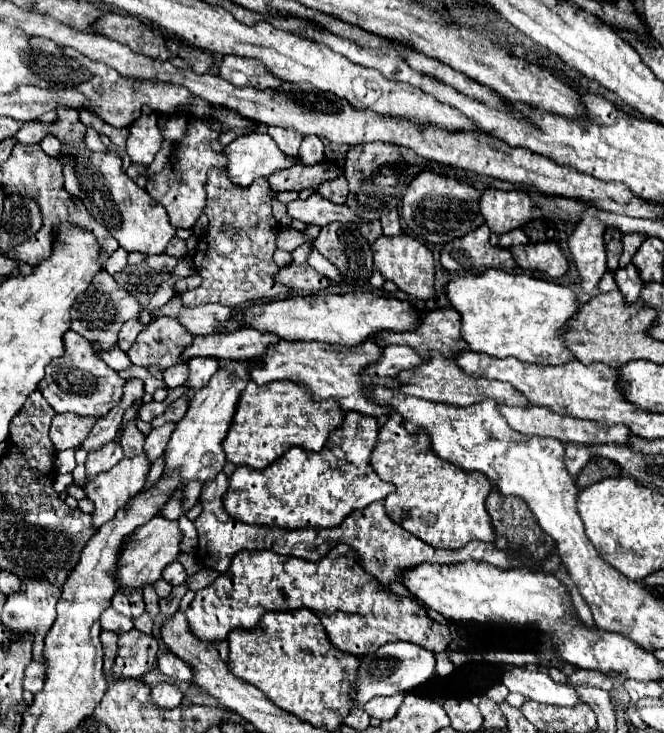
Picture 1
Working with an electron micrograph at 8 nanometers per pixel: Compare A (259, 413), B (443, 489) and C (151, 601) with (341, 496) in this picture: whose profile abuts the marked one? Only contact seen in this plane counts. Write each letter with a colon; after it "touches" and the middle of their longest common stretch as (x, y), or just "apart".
A: touches (281, 456)
B: touches (377, 473)
C: apart

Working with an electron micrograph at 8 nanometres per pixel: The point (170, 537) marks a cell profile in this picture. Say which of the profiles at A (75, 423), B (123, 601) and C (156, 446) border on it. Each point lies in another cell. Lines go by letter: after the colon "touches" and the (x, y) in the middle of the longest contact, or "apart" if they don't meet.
A: apart
B: touches (130, 588)
C: apart

